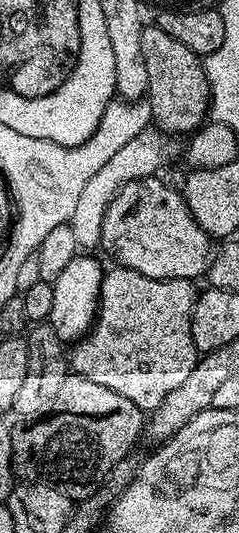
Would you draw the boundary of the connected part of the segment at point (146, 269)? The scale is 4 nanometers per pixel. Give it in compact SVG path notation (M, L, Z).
M161 177L141 178L140 180L132 180L128 184L124 184L120 188L120 192L108 204L108 208L104 212L104 222L102 224L102 240L101 249L106 249L108 253L114 257L113 261L120 266L127 266L136 272L140 272L144 276L152 276L153 278L188 278L198 280L206 273L207 266L210 265L212 257L212 239L209 234L204 232L204 228L200 228L200 224L196 224L196 220L192 216L192 212L188 212L186 207L186 199L182 197L177 189L173 190L166 182L161 182Z

